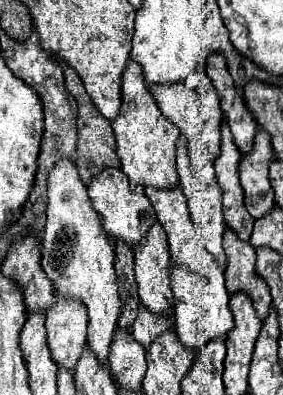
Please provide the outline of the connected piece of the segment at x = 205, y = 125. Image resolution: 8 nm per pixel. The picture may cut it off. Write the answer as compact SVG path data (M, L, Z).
M205 74L195 89L189 89L183 82L169 82L169 84L151 84L149 92L159 104L159 110L163 116L167 116L189 140L189 154L191 154L191 166L195 166L195 172L205 166L207 162L213 162L219 156L219 142L221 142L221 118L223 112L219 110L219 96L209 77Z

